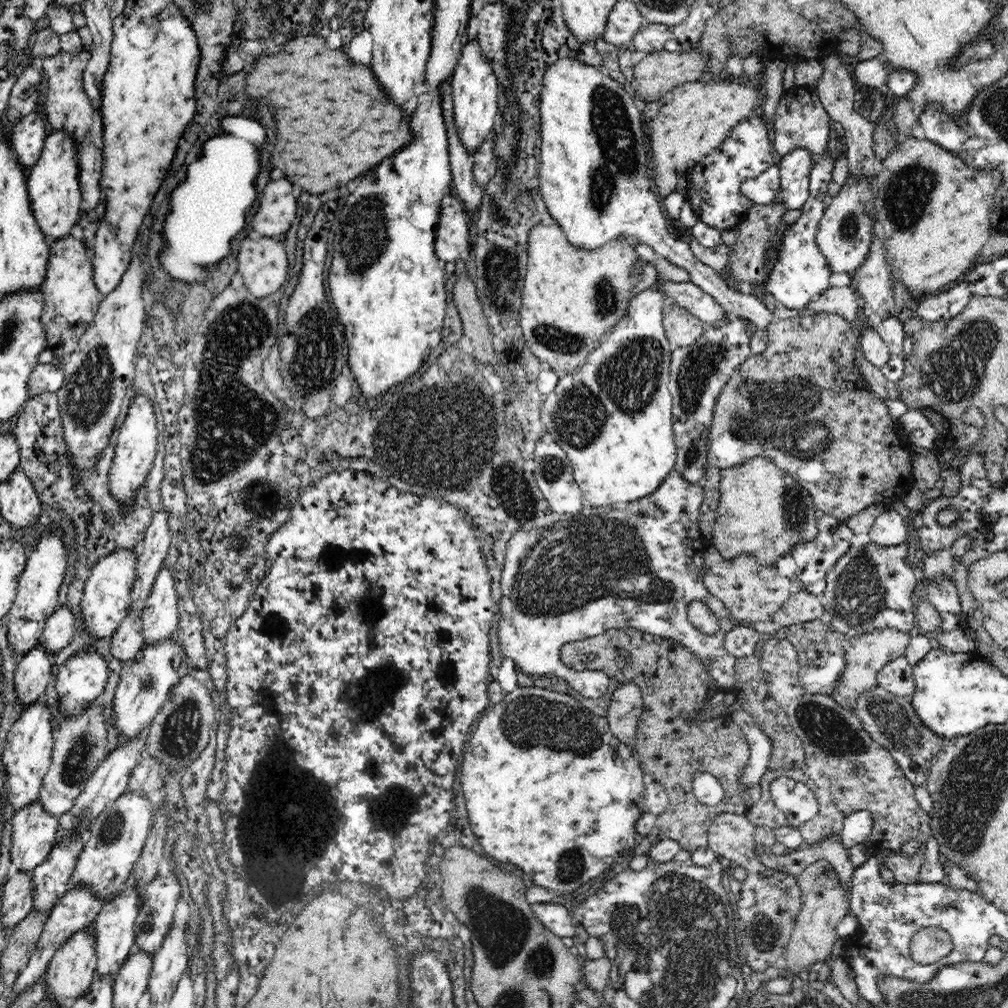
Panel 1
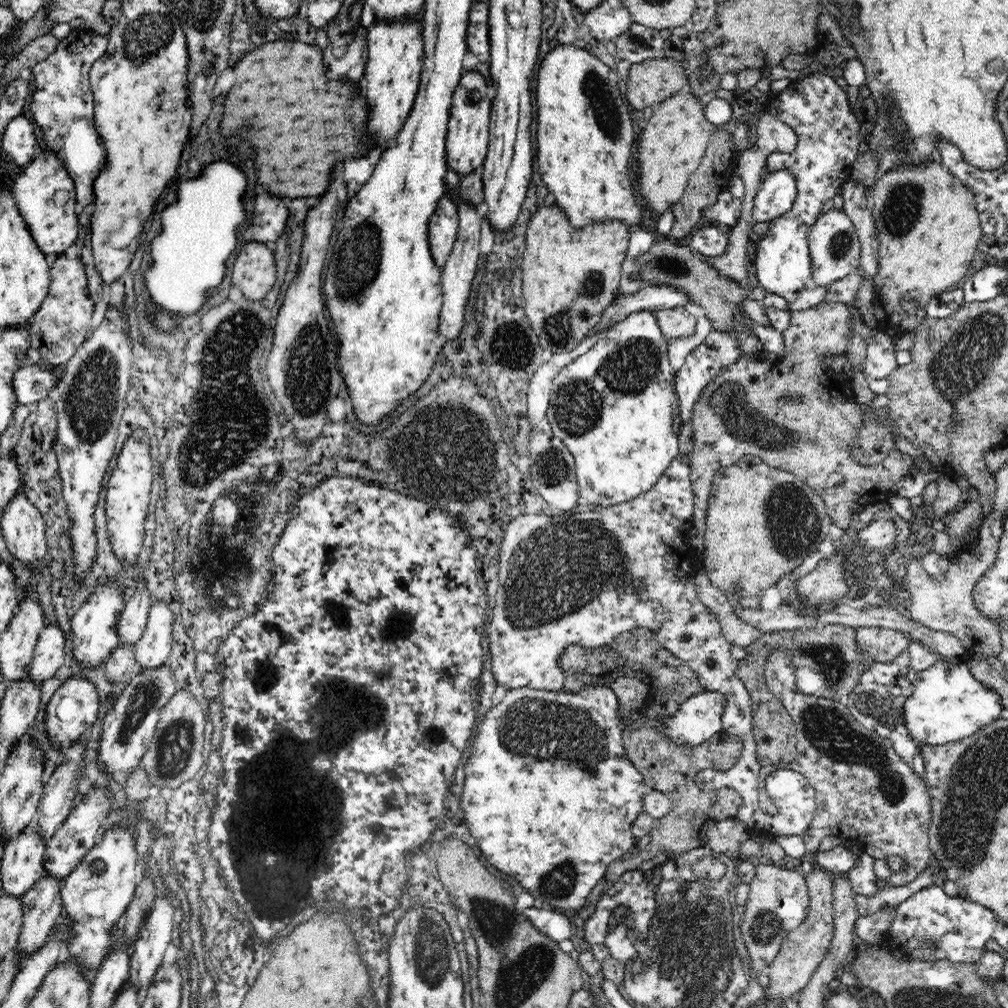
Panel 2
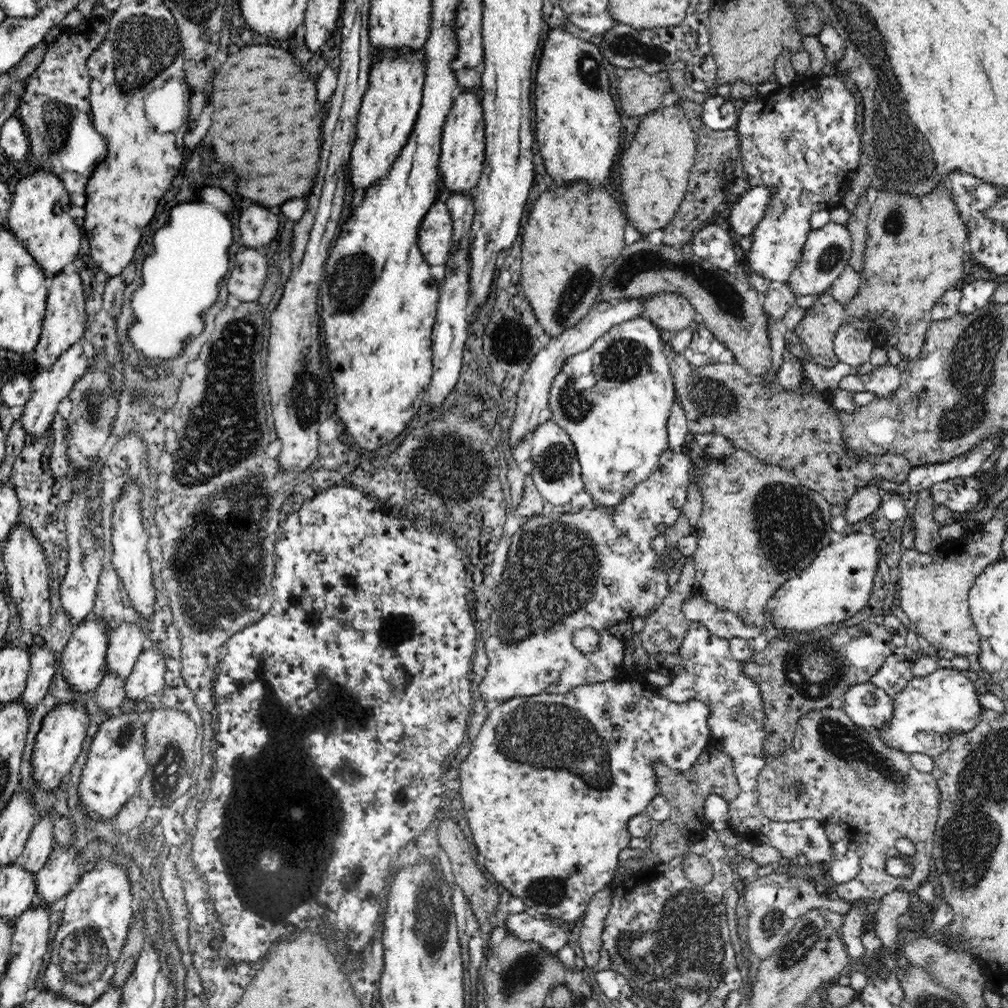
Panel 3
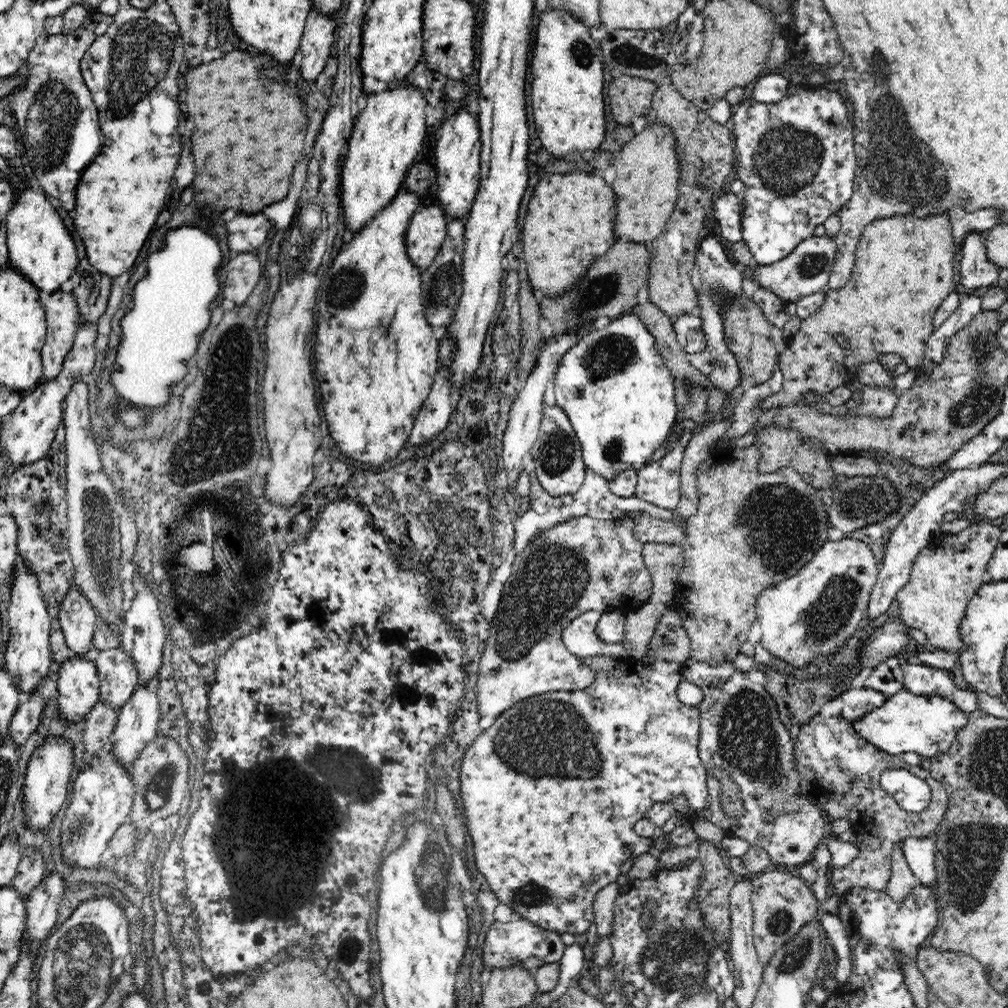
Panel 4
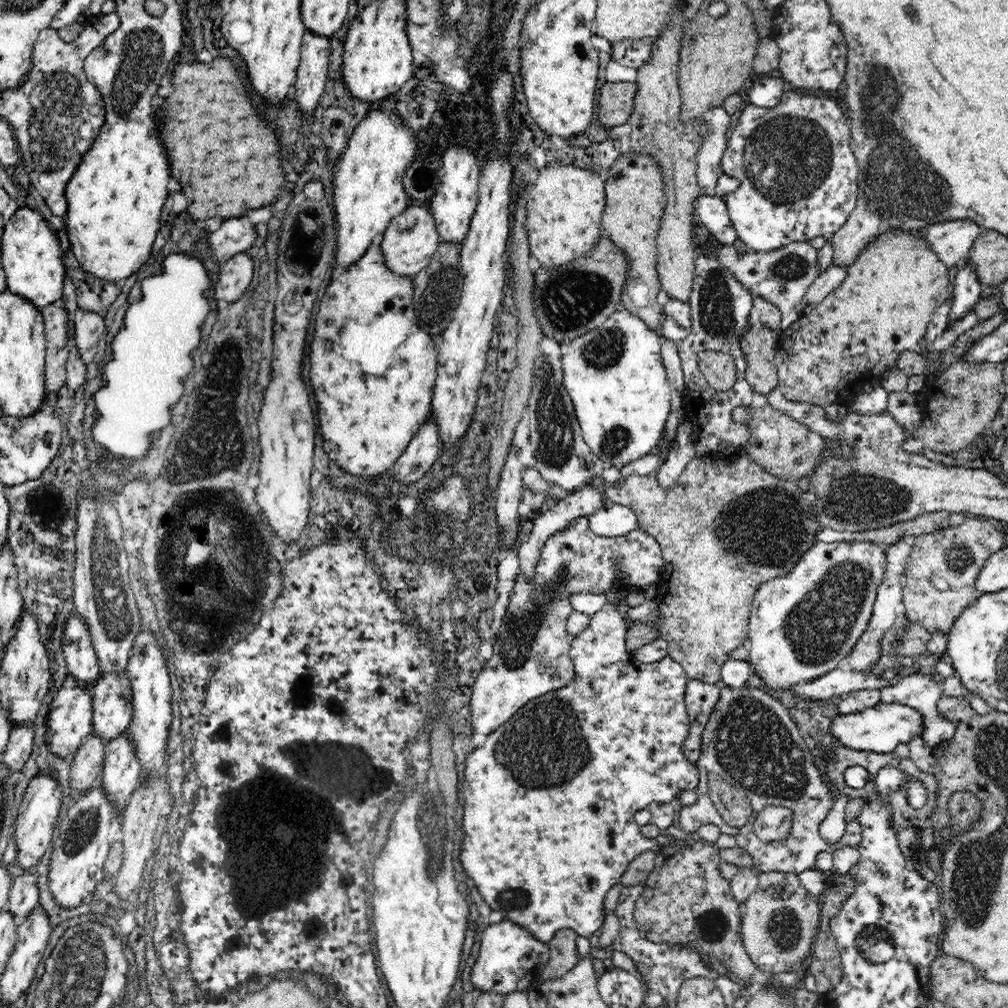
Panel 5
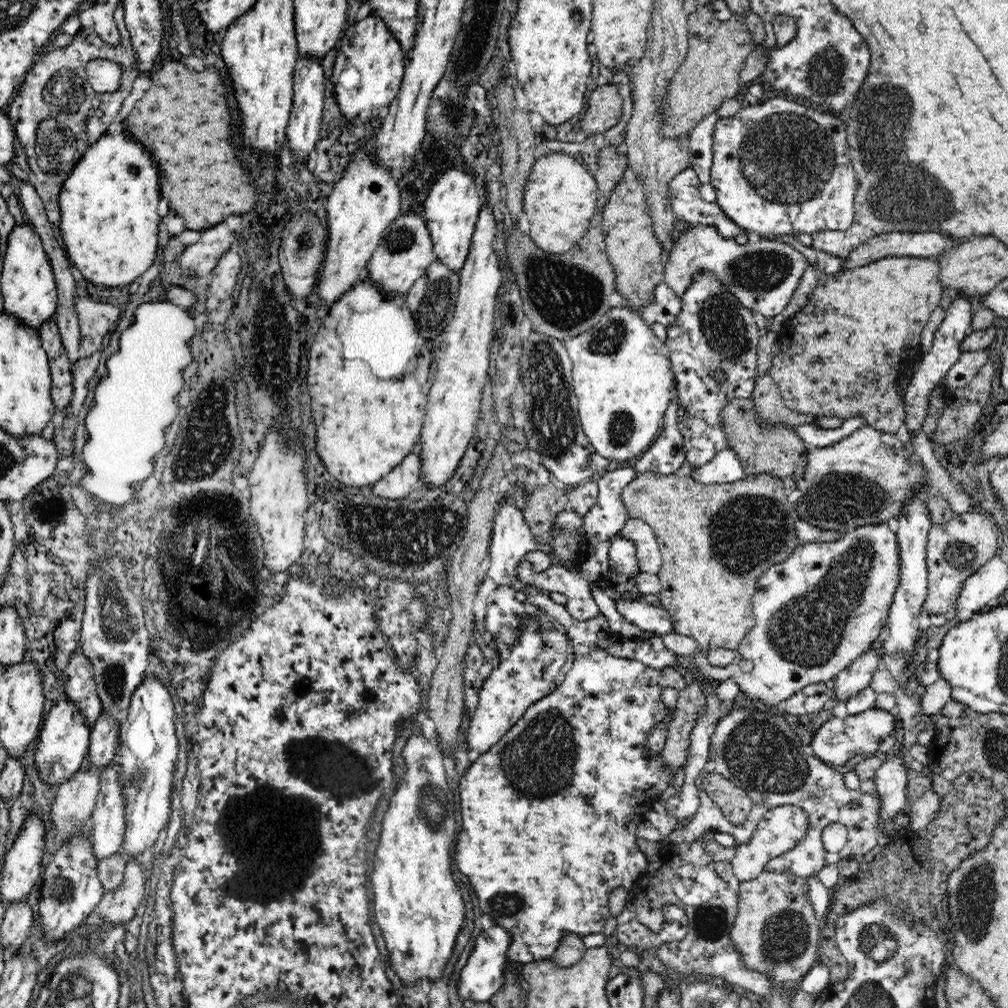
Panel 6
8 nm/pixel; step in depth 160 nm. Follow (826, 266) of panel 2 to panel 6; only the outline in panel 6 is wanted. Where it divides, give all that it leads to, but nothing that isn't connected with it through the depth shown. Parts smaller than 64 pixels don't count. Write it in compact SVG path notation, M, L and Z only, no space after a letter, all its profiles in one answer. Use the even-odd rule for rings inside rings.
M694 224L671 244L663 280L677 296L682 297L700 271L714 274L744 307L754 312L759 319L769 319L786 308L806 268L806 256L788 243L755 239L740 245L734 238L722 236L713 226Z

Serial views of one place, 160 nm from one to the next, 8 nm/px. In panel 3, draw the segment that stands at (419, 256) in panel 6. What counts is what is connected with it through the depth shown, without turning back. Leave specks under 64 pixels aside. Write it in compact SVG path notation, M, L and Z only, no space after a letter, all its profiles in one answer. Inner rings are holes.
M436 201L418 228L418 247L433 268L444 266L450 253L453 222L445 202Z

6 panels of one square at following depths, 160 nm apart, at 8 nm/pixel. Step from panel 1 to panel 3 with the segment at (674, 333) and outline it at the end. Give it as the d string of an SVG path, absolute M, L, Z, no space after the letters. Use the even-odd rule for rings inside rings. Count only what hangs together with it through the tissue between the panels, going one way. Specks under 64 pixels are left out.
M677 293L655 294L645 300L644 308L644 315L666 332L684 330L699 319L690 301Z

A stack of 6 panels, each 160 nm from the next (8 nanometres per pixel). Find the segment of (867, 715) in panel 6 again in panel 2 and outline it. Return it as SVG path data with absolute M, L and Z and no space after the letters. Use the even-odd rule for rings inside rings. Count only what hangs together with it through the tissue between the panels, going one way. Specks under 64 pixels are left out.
M940 657L934 666L917 672L912 696L904 702L904 723L920 745L938 746L972 736L979 728L998 720L1002 709L1000 694L974 678L967 661Z

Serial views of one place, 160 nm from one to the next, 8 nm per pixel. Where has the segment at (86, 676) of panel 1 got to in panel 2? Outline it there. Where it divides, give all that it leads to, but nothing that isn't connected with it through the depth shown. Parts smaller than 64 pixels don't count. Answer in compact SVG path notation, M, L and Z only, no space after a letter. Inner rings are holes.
M71 675L63 682L51 696L47 704L45 725L49 740L57 744L62 752L65 752L80 737L88 735L96 716L98 716L98 691L90 680L82 676Z

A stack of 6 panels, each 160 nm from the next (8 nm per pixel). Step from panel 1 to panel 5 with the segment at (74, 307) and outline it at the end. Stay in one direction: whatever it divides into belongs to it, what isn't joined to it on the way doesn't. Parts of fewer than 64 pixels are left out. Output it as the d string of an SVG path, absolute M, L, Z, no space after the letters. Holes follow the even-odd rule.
M48 304L41 310L44 323L46 347L45 359L45 390L50 398L65 387L67 377L66 363L68 360L68 313L56 304Z

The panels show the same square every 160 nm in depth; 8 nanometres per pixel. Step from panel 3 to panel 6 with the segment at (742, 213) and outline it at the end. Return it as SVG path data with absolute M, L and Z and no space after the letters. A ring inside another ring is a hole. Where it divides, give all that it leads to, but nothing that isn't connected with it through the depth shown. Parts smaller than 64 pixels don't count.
M690 166L678 172L668 184L668 204L676 218L694 224L707 224L716 228L722 236L735 238L745 232L734 224L717 202L702 199L698 189L698 175Z

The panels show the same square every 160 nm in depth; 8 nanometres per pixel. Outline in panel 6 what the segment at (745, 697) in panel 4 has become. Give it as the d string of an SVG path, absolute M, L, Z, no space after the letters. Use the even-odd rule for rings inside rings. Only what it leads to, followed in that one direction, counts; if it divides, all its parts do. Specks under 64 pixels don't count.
M731 704L725 708L724 715L715 724L710 737L710 756L706 767L695 778L695 785L700 800L694 818L689 824L678 829L682 842L698 841L706 830L731 834L739 844L751 839L753 829L760 822L763 814L780 805L792 805L803 808L808 813L810 828L804 840L800 841L790 852L770 859L764 871L788 872L807 879L816 876L824 866L837 864L846 857L862 858L878 844L883 835L882 800L878 793L868 794L859 788L850 790L844 786L845 775L826 766L814 756L811 748L805 748L802 740L786 722L784 715L776 715L766 710L744 708ZM708 773L717 773L742 787L752 799L752 810L744 824L735 825L725 818L721 808L703 788L703 778ZM858 800L859 807L852 807L849 801ZM833 822L846 825L848 836L844 848L837 853L828 852L822 842L824 828Z

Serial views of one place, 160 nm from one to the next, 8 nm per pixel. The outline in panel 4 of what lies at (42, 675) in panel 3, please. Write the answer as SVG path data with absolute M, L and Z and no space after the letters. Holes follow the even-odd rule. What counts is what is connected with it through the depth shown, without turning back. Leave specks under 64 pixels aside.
M39 690L28 693L27 698L19 703L8 730L16 748L20 748L26 742L29 734L32 734L32 731L38 728L43 706L44 701L42 701Z

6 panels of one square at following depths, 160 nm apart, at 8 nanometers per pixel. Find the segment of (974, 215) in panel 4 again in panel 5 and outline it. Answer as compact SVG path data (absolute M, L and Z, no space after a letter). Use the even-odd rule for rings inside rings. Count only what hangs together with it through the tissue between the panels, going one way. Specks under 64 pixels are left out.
M949 220L918 231L936 256L950 267L957 266L966 256L983 229L972 220Z

